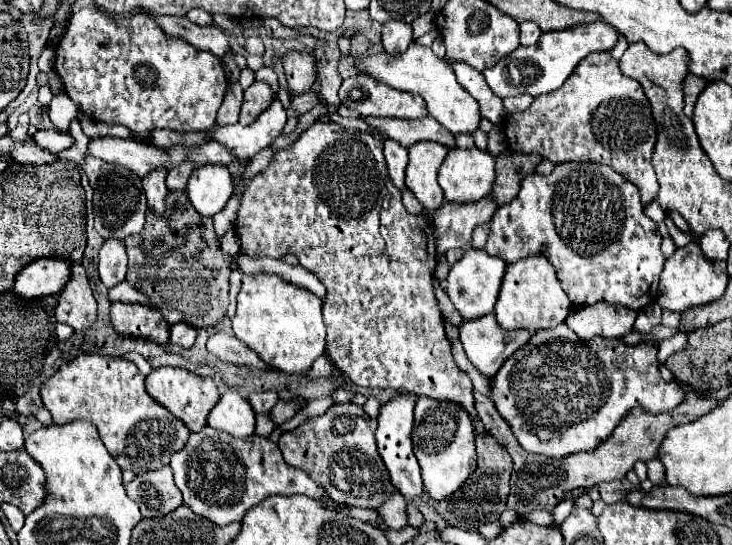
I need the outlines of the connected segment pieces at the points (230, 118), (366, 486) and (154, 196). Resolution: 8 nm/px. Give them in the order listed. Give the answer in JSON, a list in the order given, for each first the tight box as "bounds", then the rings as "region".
[{"bounds":[217,84,243,124],"region":[[[229,84],[223,104],[217,112],[217,124],[235,124],[239,118],[241,110],[241,98],[243,98],[243,88],[239,84]]]},{"bounds":[279,404,395,510],"region":[[[335,404],[323,416],[309,418],[295,430],[281,434],[279,448],[287,464],[303,468],[319,486],[327,488],[335,502],[375,510],[387,500],[387,492],[395,492],[391,482],[387,482],[387,468],[383,468],[377,452],[375,430],[377,420],[369,418],[361,406]]]},{"bounds":[143,170,167,212],"region":[[[155,170],[149,172],[147,178],[143,178],[143,188],[147,194],[147,202],[151,208],[155,208],[155,212],[163,212],[163,204],[165,204],[165,196],[167,196],[167,186],[165,186],[165,176],[167,172],[163,170]]]}]

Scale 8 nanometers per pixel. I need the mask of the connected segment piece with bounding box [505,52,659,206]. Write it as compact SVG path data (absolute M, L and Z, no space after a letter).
M593 52L577 64L563 88L533 98L525 112L509 116L505 128L507 142L515 152L539 152L553 164L573 160L611 164L615 172L639 188L641 200L647 206L657 198L659 186L651 166L657 132L645 98L641 84L623 76L609 52Z

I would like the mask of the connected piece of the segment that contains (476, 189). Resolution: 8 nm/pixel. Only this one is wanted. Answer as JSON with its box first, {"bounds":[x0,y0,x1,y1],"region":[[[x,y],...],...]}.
{"bounds":[439,148,495,202],"region":[[[453,148],[439,168],[439,186],[449,202],[477,202],[491,194],[495,158],[479,148]]]}

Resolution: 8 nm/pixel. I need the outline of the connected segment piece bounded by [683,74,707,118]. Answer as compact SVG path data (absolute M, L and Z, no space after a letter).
M689 74L685 80L683 80L683 94L685 94L685 108L683 112L691 118L693 116L693 106L695 106L695 100L697 96L701 94L701 90L705 88L705 80L701 76L693 76Z

